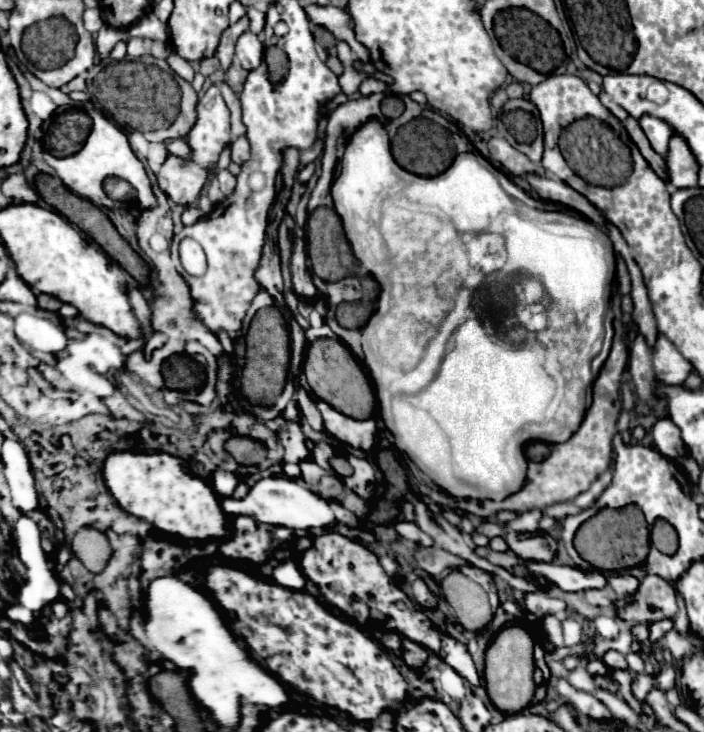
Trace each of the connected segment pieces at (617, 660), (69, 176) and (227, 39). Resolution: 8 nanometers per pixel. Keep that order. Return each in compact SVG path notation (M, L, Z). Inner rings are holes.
M608 651L602 661L604 661L608 667L612 667L612 669L626 669L626 667L628 667L624 655L618 653L618 651Z
M97 109L90 110L88 115L92 119L92 129L90 129L90 135L86 137L82 149L76 151L74 155L68 155L68 157L52 157L51 154L45 152L43 158L46 159L46 163L56 169L58 177L64 181L64 185L72 193L90 199L98 207L116 207L116 203L112 203L110 197L106 197L104 189L102 189L102 181L106 177L120 177L120 179L132 181L132 185L134 185L134 189L138 193L138 203L144 209L154 207L156 205L156 197L152 195L150 179L148 179L142 163L138 161L138 157L132 153L124 131L114 125L113 121L108 121L106 116Z
M244 15L236 25L230 25L224 33L222 33L222 39L220 39L220 45L218 45L218 51L216 51L216 57L220 59L222 63L222 69L228 69L230 63L232 63L232 57L234 57L234 47L236 47L236 41L238 37L248 29L248 15Z

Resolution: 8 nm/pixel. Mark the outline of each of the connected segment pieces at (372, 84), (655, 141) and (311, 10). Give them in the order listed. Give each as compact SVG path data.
M366 79L362 85L360 85L360 93L364 95L364 97L368 97L368 95L372 95L372 93L386 93L386 83L382 83L382 81L378 81L378 79Z
M650 115L640 117L640 127L644 129L644 133L646 133L652 149L656 153L660 153L660 155L666 155L666 151L668 151L668 139L674 133L672 127L668 123L656 119L656 117L650 117Z
M304 5L304 9L306 9L306 15L310 17L310 21L314 25L324 27L338 41L346 41L360 61L364 61L364 63L370 61L368 49L356 41L352 19L350 19L350 15L344 9L334 7L334 5L324 5L324 7L320 7L320 5Z

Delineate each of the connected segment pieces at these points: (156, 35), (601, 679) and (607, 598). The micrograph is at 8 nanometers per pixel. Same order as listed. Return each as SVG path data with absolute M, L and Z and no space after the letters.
M146 13L144 17L140 17L140 21L132 23L126 33L130 37L146 37L146 39L158 39L158 41L166 41L168 39L168 27L166 23L162 23L154 13Z
M596 675L594 679L596 679L596 685L598 685L600 689L606 689L606 691L610 691L610 693L618 693L618 683L616 683L610 675Z
M610 587L604 589L588 589L586 593L586 601L590 605L598 605L598 607L612 607L616 601L616 593L612 593Z

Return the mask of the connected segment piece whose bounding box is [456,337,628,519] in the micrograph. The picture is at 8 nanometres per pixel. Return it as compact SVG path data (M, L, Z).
M616 337L612 343L612 351L610 351L604 367L600 369L598 379L594 381L594 401L592 401L582 425L566 443L550 445L550 455L544 461L540 461L540 463L530 461L528 463L528 477L526 477L524 487L518 493L510 495L504 501L458 499L456 507L462 513L470 513L470 515L490 519L502 509L508 509L514 513L526 513L532 509L544 511L548 505L572 501L582 491L586 491L598 479L598 475L602 475L612 463L612 439L616 435L616 421L618 421L618 415L622 409L622 405L620 405L620 381L622 381L622 373L626 369L626 363L628 363L628 347L620 337Z

